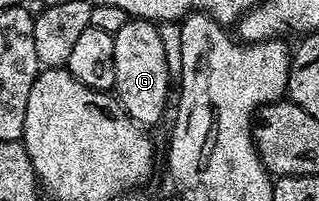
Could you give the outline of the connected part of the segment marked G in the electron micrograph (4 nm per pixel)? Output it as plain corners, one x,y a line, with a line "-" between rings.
127,19
123,27
113,34
115,43
115,75
117,83
115,96
121,106
131,115
131,119
142,127
157,125
165,113
165,104
170,104
167,55
163,51
161,30
154,22
140,19

